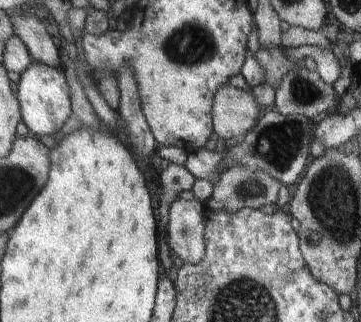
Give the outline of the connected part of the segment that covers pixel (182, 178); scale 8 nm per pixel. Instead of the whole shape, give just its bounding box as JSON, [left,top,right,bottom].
[159,164,194,219]

